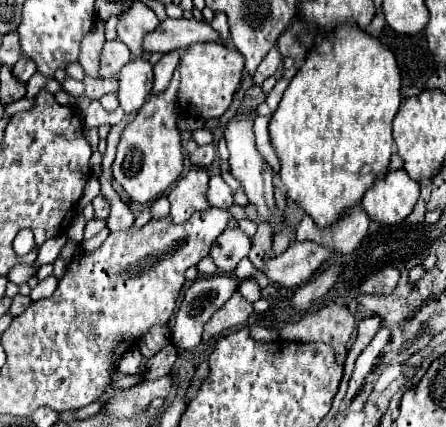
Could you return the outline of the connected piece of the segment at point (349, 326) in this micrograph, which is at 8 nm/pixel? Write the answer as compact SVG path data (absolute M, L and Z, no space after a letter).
M330 304L314 314L306 314L300 322L288 324L280 332L284 342L326 342L334 348L336 364L344 366L350 338L354 330L354 316L344 306Z

